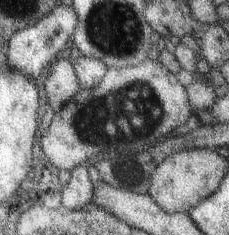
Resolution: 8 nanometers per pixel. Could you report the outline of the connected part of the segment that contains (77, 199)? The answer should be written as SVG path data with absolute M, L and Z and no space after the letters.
M80 164L69 170L70 178L61 188L61 205L69 209L82 209L91 205L94 190L85 164Z

